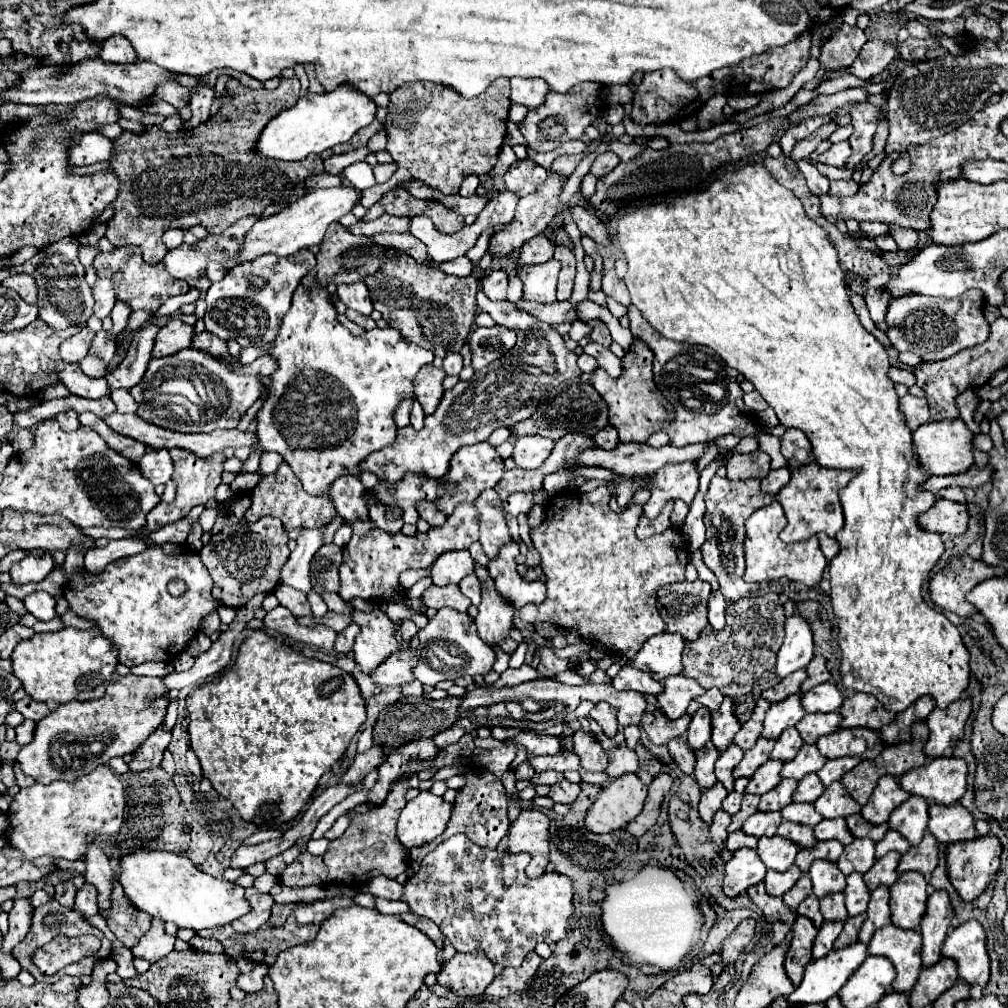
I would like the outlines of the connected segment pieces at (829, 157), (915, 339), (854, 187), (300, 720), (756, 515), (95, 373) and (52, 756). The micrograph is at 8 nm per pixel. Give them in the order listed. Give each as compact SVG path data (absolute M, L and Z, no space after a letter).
M842 141L842 143L832 145L826 153L818 155L816 161L818 163L826 163L826 165L834 165L834 167L844 167L844 163L846 163L846 159L848 159L850 153L852 153L852 149L850 149L848 141Z
M968 289L956 299L934 299L934 297L924 297L924 295L908 295L904 299L892 299L888 305L886 323L888 323L886 335L892 347L896 347L898 351L912 351L922 361L942 361L966 347L980 345L988 339L988 331L990 331L990 325L984 319L984 293L976 289Z
M842 179L842 181L830 181L830 195L834 197L850 197L858 193L860 183L852 181L852 179Z
M254 631L250 637L244 639L244 643L240 645L240 651L236 655L236 661L232 667L224 669L224 675L216 677L216 681L210 681L202 687L196 687L190 691L188 699L186 699L186 709L188 709L188 733L192 739L192 751L196 753L196 757L200 759L202 765L202 775L212 783L212 787L226 799L230 799L234 803L234 807L240 811L244 821L256 823L256 825L274 825L274 823L288 823L292 821L304 803L308 803L308 799L312 797L320 777L344 755L350 739L356 735L356 731L360 729L360 725L366 721L366 703L360 695L360 689L354 681L354 677L346 671L342 671L340 667L334 667L330 663L322 663L316 659L308 659L302 657L298 651L292 651L286 645L276 643L272 637L268 637L264 631Z
M778 501L754 511L750 519L746 521L746 527L748 527L748 535L744 539L744 551L746 551L744 579L754 581L754 583L770 583L770 581L778 581L784 577L790 581L804 583L808 587L818 585L818 581L822 579L824 567L826 567L826 557L820 553L818 538L814 535L797 543L780 541L778 533L786 527L786 517Z
M87 354L86 359L80 361L80 369L88 377L104 377L108 371L106 365L95 354Z
M114 673L102 699L68 701L40 719L32 741L20 749L16 761L26 775L42 785L56 779L74 781L80 775L88 775L98 765L108 763L112 757L134 753L162 723L168 703L170 697L164 677L136 677L132 673L122 677Z

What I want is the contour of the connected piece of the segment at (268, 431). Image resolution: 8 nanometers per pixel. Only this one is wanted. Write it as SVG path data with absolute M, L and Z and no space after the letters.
M298 287L292 297L292 307L284 315L280 333L274 341L272 357L278 359L278 371L272 375L272 389L264 407L258 411L258 439L266 451L276 451L292 467L310 495L324 495L330 485L342 475L358 475L360 463L374 451L386 447L396 439L396 425L392 413L402 397L412 395L414 375L428 363L434 353L422 349L402 337L400 331L376 327L362 337L354 337L340 321L334 303L326 289Z

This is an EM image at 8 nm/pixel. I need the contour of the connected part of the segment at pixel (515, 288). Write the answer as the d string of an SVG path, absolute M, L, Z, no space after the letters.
M508 271L508 279L510 279L510 287L507 290L507 300L516 303L522 299L520 279L516 279L516 271Z

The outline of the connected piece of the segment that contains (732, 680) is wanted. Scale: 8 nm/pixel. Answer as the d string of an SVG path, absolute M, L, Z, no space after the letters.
M776 593L746 595L726 607L726 625L714 631L710 625L704 627L696 641L688 641L682 655L684 677L700 681L704 689L718 687L724 697L742 697L752 691L752 685L768 669L774 669L776 651L784 639L784 607Z

